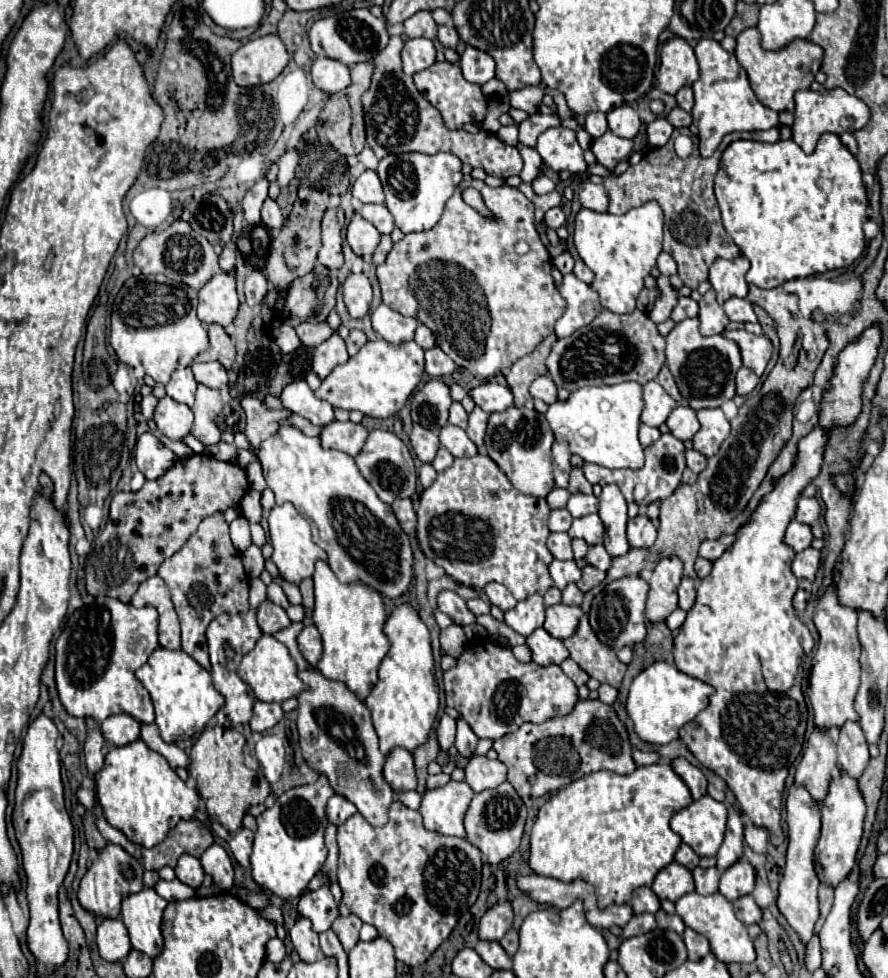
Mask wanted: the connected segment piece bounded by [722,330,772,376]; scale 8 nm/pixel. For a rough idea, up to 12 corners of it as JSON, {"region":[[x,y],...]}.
{"region":[[746,330],[722,334],[740,346],[742,364],[762,376],[772,344]]}

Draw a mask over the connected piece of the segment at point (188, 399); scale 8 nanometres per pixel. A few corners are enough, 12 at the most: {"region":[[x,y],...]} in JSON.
{"region":[[190,366],[176,370],[166,394],[192,406],[196,386]]}

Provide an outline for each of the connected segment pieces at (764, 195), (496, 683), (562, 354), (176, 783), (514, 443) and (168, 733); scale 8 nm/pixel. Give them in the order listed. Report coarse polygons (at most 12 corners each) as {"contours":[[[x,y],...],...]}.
{"contours":[[[838,134],[736,140],[714,193],[776,288],[850,266],[866,188]],[[494,640],[444,672],[446,704],[478,738],[546,722],[578,702],[560,666]],[[600,310],[558,338],[556,386],[654,380],[664,336],[646,312]],[[142,740],[96,774],[108,824],[136,846],[194,818],[198,792]],[[492,412],[484,446],[514,488],[554,488],[544,414]],[[156,648],[136,678],[164,742],[192,738],[224,698],[182,650]]]}

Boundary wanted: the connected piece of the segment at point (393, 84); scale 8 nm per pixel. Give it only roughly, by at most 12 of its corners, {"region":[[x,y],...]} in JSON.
{"region":[[402,38],[372,60],[366,144],[386,154],[450,152],[508,178],[516,146],[448,130],[402,72]]}

